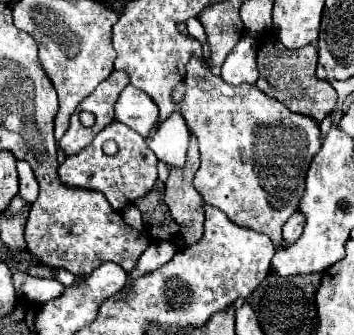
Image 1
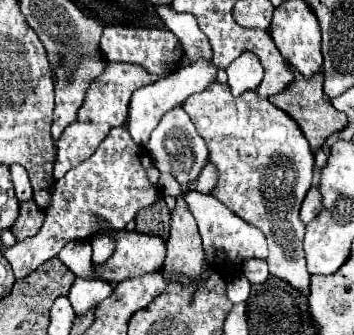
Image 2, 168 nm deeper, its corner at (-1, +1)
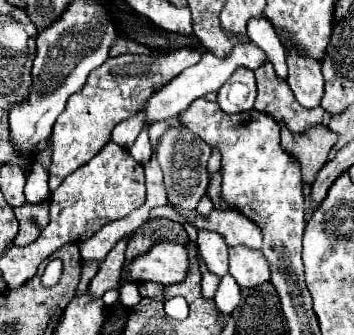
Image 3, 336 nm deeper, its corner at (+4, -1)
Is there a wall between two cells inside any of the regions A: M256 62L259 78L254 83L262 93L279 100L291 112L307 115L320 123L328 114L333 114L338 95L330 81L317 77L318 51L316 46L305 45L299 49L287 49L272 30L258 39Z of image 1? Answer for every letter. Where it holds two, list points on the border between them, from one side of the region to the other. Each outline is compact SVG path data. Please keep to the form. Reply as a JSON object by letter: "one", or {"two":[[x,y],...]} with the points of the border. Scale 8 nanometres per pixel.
{"A":"one"}

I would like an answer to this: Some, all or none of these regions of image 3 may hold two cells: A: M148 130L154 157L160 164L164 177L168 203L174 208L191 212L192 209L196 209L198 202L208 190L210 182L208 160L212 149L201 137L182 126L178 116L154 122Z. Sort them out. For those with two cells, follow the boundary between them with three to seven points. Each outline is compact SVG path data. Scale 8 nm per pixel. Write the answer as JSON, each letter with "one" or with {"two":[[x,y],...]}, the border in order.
{"A":{"two":[[180,125],[170,125],[156,140],[153,148]]}}

